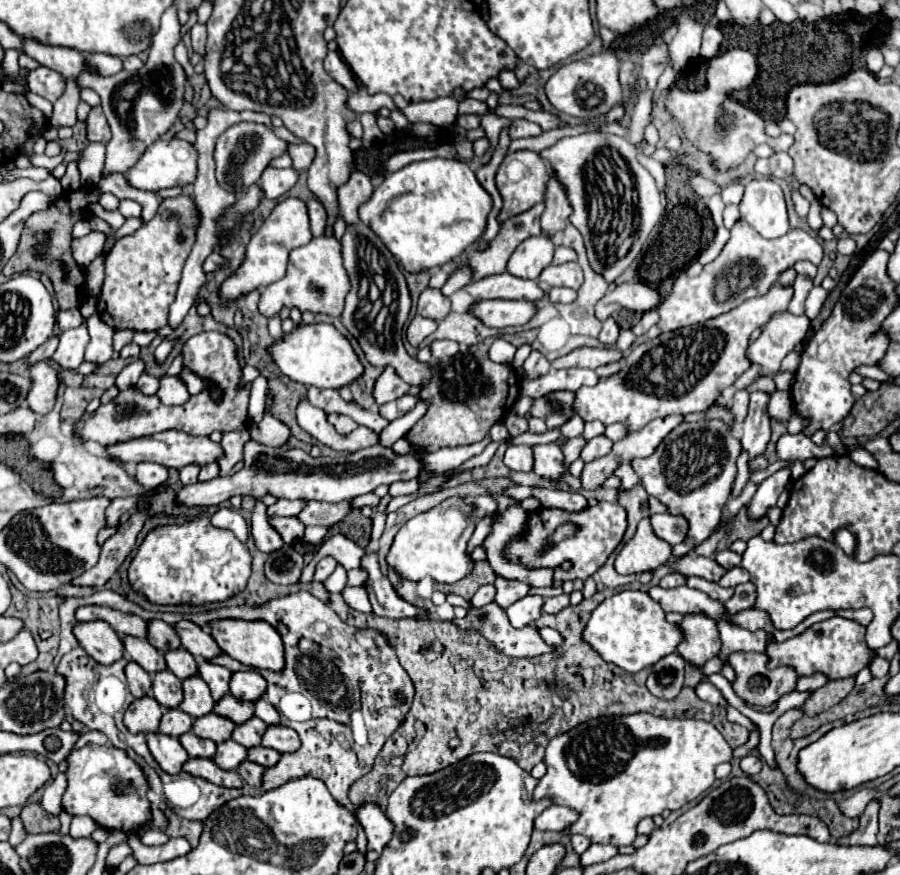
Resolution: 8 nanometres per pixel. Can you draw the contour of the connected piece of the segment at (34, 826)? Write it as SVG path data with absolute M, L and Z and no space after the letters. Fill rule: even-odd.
M30 803L22 809L20 819L24 823L24 829L28 833L50 833L50 831L58 831L60 829L60 821L58 817L46 813L38 803Z

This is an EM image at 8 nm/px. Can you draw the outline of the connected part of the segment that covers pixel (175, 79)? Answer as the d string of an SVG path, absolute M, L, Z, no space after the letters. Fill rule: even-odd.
M176 3L162 15L162 25L150 45L150 57L144 67L136 73L120 71L112 77L96 77L90 73L82 73L78 83L82 87L94 89L102 99L102 109L112 129L112 139L106 145L106 161L102 175L108 173L128 173L132 165L144 155L148 145L156 143L178 119L180 109L184 105L184 89L186 89L186 73L182 65L174 59L174 47L180 43L180 21L176 15Z

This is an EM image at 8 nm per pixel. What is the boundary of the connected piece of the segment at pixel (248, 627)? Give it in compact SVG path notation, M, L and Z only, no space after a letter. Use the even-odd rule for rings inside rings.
M220 619L220 621L210 621L208 627L210 627L210 635L220 645L220 649L232 659L240 661L242 665L248 665L252 669L272 669L272 671L280 671L284 667L282 639L276 633L276 629L272 629L272 625L268 625L266 621Z

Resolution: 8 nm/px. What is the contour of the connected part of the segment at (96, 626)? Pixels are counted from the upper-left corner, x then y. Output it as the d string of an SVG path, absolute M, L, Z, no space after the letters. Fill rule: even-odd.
M106 621L76 623L76 629L72 631L84 651L98 663L108 665L122 657L122 639Z

